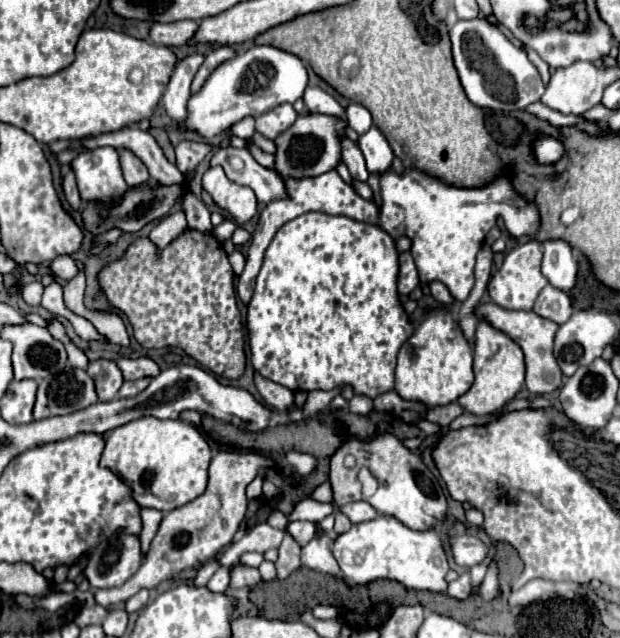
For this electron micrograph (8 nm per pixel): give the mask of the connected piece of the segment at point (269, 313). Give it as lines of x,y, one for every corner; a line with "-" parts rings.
306,212
290,222
286,222
276,236
272,238
266,254
262,268
256,278
254,286
254,296
248,304
248,316
246,316
246,328
248,328
248,346
250,346
250,360
252,366
264,376
270,378
272,382
278,382
290,390
332,390
338,386
352,386
354,394
362,394
368,398
376,398
388,390
394,388
394,368
396,368
396,354
400,346
412,336
414,324
410,322
410,316
406,314
400,296
398,296
398,250
394,246
392,236
382,230
380,226
374,224
364,224
350,220
346,216
328,216
322,212

